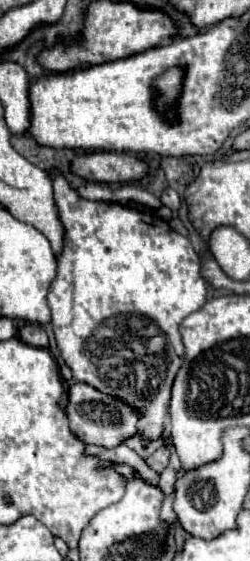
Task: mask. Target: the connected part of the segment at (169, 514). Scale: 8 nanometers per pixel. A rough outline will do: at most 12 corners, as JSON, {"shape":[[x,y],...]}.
{"shape":[[175,493],[167,495],[161,509],[161,519],[169,525],[177,521],[173,513],[173,497]]}

